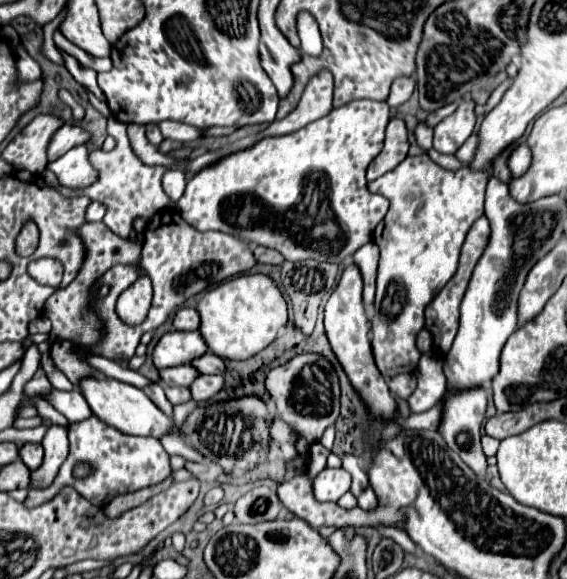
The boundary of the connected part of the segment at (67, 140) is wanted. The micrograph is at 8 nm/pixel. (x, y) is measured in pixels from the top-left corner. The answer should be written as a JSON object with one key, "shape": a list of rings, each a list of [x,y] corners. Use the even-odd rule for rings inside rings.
{"shape":[[[63,124],[51,138],[49,142],[49,148],[47,148],[47,158],[49,162],[57,160],[61,154],[65,154],[67,150],[75,148],[75,146],[81,146],[81,144],[87,144],[87,140],[91,138],[91,134],[75,124]]]}

